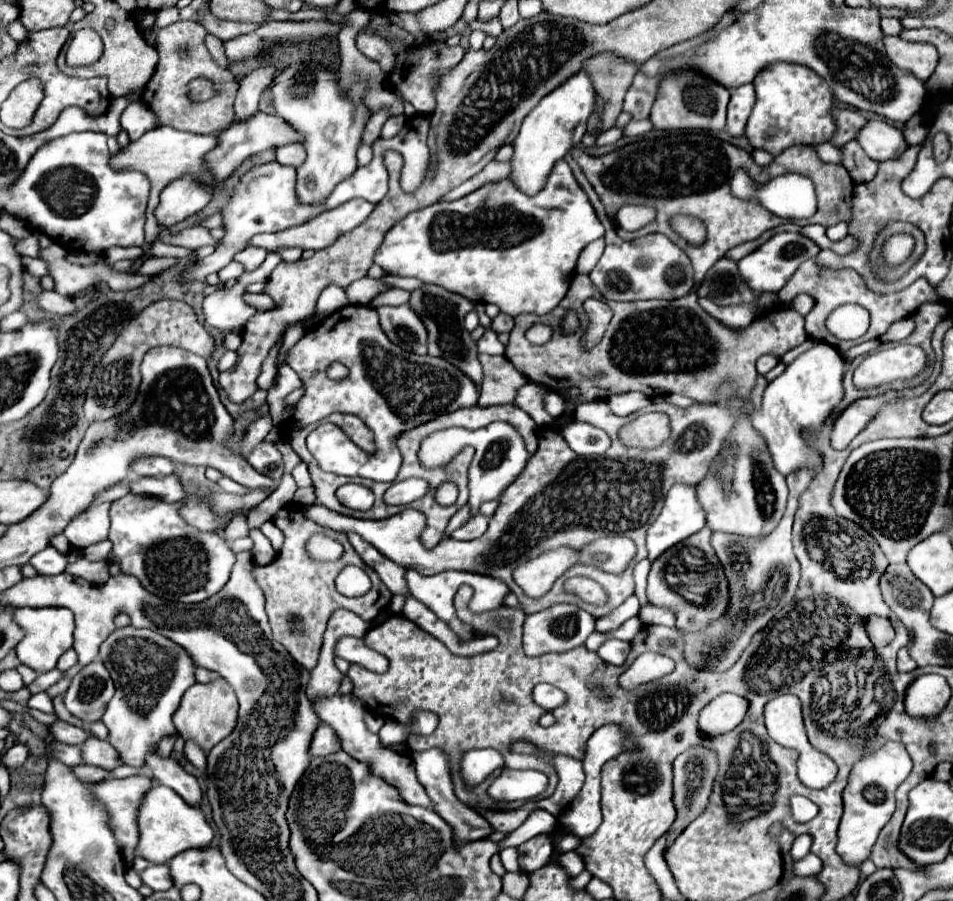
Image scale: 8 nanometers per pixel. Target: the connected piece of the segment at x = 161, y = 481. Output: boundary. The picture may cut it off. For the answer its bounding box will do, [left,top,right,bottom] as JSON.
[130,475,186,501]

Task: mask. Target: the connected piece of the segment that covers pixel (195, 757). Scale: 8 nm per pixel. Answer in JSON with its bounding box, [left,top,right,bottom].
[184,741,206,769]

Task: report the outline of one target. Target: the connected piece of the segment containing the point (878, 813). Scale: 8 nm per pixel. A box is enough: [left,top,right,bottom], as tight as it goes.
[838,741,912,865]

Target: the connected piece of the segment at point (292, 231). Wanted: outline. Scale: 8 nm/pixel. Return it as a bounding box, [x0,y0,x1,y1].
[250,201,374,251]

